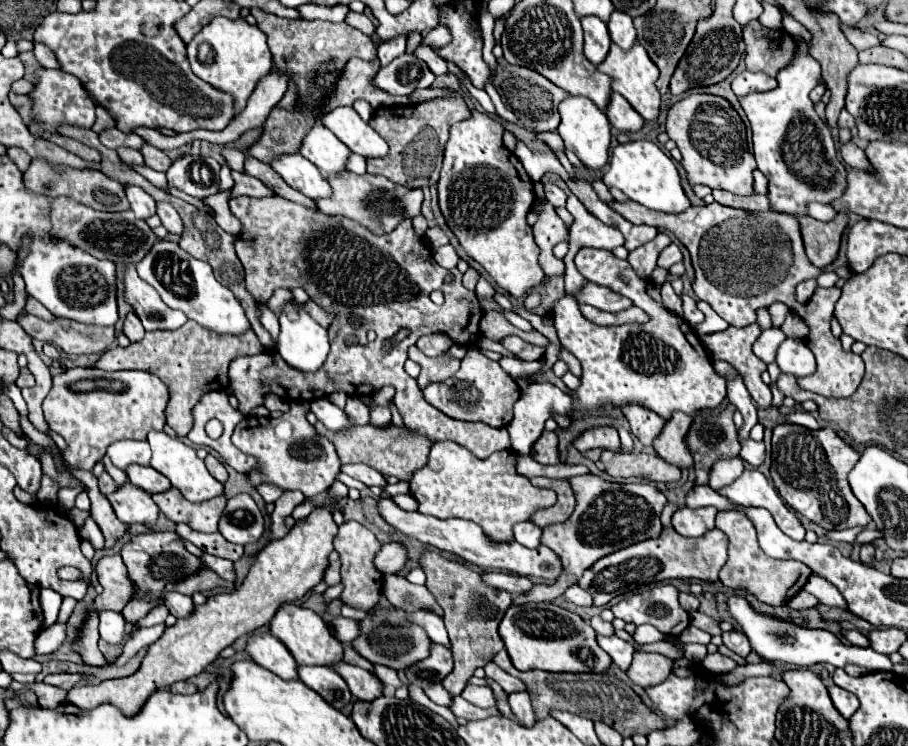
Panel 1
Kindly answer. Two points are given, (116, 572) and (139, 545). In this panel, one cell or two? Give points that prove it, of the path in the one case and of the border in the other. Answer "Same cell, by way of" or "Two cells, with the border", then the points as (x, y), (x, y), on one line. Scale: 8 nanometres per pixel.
Two cells, with the border (120, 553), (126, 565), (128, 576), (139, 588), (139, 594), (126, 604), (122, 613)

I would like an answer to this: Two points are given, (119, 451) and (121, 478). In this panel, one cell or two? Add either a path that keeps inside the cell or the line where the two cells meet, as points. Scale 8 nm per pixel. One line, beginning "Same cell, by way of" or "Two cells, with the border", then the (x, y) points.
Two cells, with the border (105, 457), (108, 457), (111, 460), (111, 463), (114, 464), (114, 466), (116, 466), (116, 468), (126, 471)

